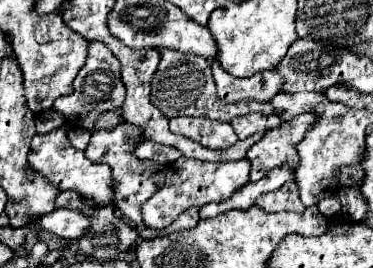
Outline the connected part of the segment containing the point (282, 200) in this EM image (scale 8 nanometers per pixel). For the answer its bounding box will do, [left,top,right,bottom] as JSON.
[257,181,305,213]

